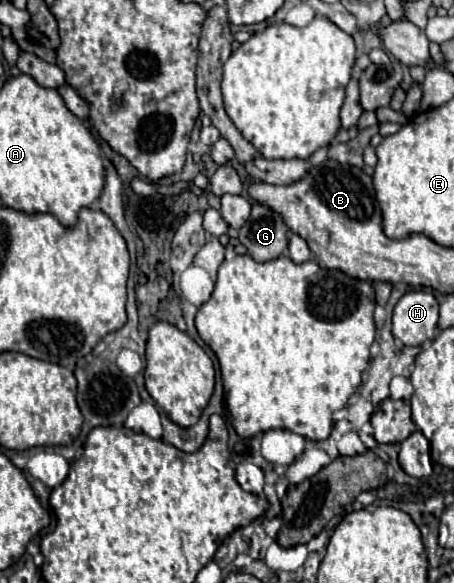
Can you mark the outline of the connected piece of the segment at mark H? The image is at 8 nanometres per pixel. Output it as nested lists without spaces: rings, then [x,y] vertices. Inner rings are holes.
[[[408,291],[394,307],[392,335],[404,345],[418,347],[434,337],[438,301],[430,291]]]

